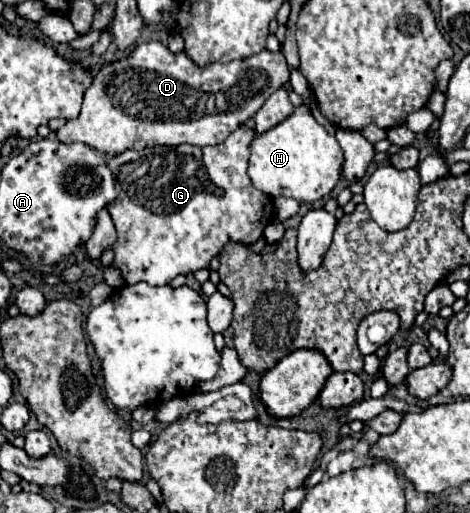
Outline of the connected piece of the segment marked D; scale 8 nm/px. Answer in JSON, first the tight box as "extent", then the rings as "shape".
{"extent":[56,42,290,156],"shape":[[[144,42],[144,44],[138,44],[136,50],[134,50],[128,58],[118,60],[118,62],[114,62],[114,64],[106,64],[106,66],[102,66],[102,68],[94,74],[92,84],[90,84],[90,86],[86,88],[86,92],[84,92],[84,104],[82,104],[80,114],[78,114],[76,118],[68,120],[62,128],[58,128],[56,136],[58,136],[60,142],[84,142],[84,144],[92,146],[94,150],[104,152],[104,154],[112,154],[112,156],[114,156],[114,154],[122,154],[124,150],[130,150],[130,148],[132,148],[132,150],[144,150],[146,146],[180,146],[180,144],[194,144],[194,146],[204,148],[204,146],[212,146],[212,144],[224,142],[224,140],[228,138],[230,132],[234,132],[234,130],[236,130],[238,126],[242,126],[248,118],[252,118],[252,116],[258,112],[258,108],[262,108],[262,104],[268,100],[268,96],[270,96],[272,92],[276,92],[278,88],[282,88],[288,80],[290,80],[290,70],[288,70],[286,60],[284,60],[284,56],[282,56],[280,52],[262,50],[262,52],[254,54],[254,56],[244,58],[244,60],[234,60],[234,62],[228,62],[228,64],[218,64],[218,62],[216,62],[216,64],[210,64],[208,68],[198,68],[184,52],[172,54],[172,52],[168,52],[168,48],[166,48],[164,44],[160,44],[160,42]]]}

